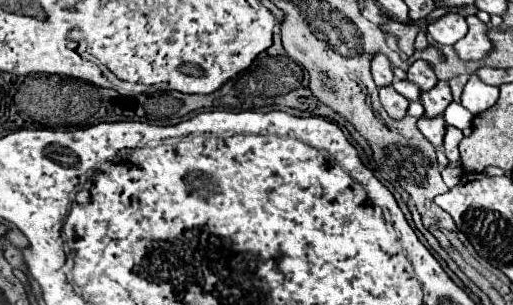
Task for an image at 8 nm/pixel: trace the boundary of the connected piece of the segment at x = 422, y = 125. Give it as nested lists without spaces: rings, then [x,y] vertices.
[[[422,117],[422,119],[418,119],[418,129],[420,129],[420,133],[436,147],[438,163],[440,163],[440,165],[448,165],[448,159],[446,159],[446,155],[444,155],[444,151],[442,151],[442,137],[444,137],[444,129],[446,129],[444,117],[438,117],[438,119]]]

